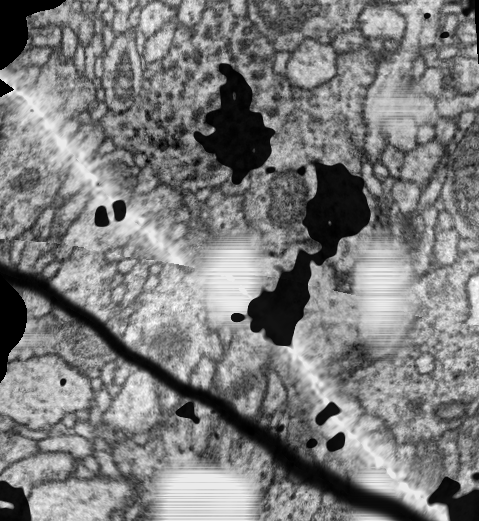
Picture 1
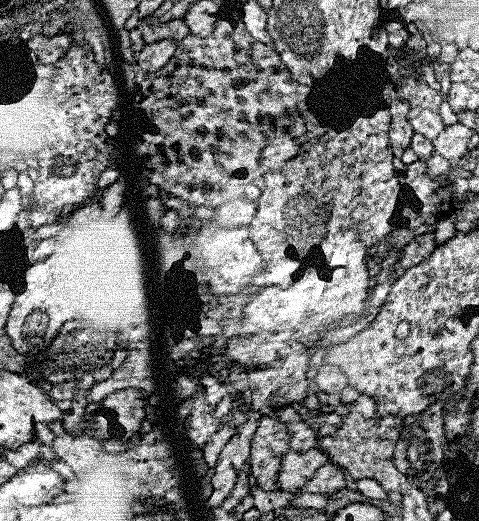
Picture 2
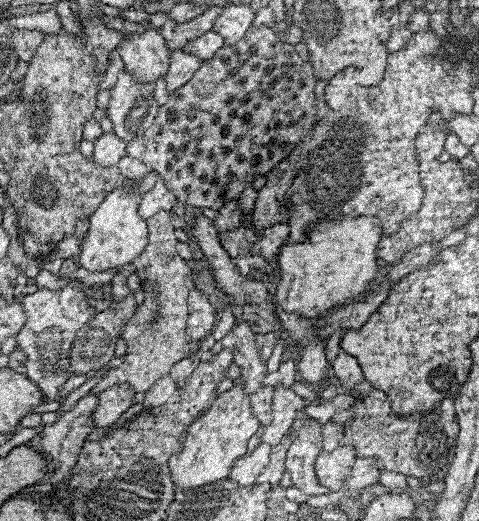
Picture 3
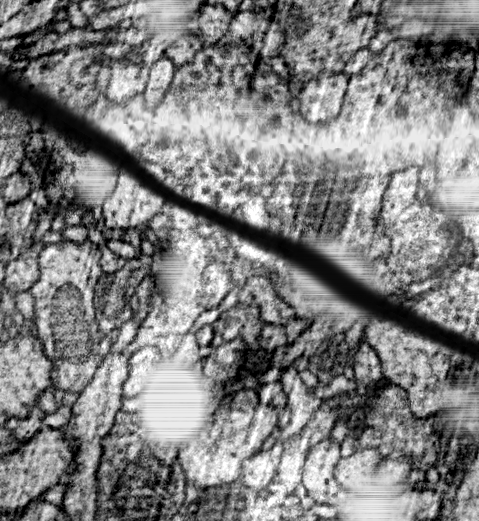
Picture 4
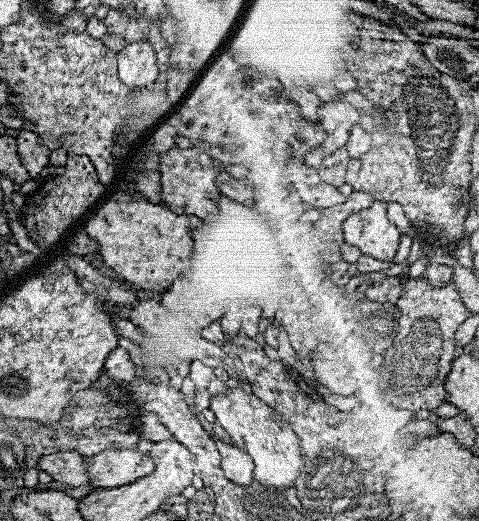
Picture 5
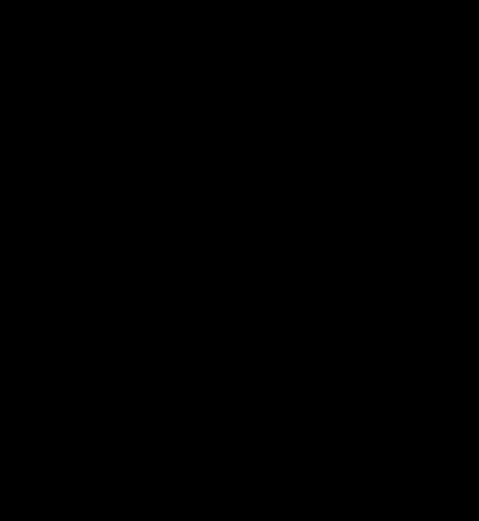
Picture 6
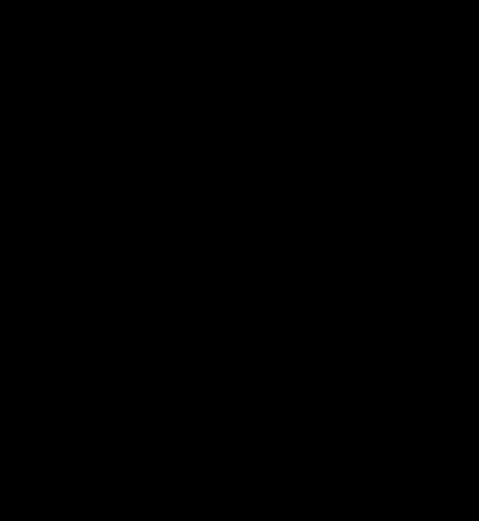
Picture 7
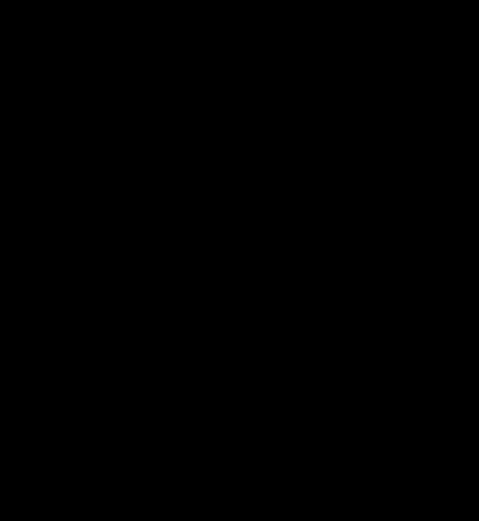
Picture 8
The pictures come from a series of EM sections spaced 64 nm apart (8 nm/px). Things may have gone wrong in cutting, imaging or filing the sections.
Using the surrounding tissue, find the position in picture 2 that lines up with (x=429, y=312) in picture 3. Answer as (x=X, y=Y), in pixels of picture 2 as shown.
(x=424, y=313)

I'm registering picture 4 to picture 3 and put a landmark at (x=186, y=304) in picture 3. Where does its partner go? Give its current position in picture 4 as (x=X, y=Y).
(x=203, y=268)

